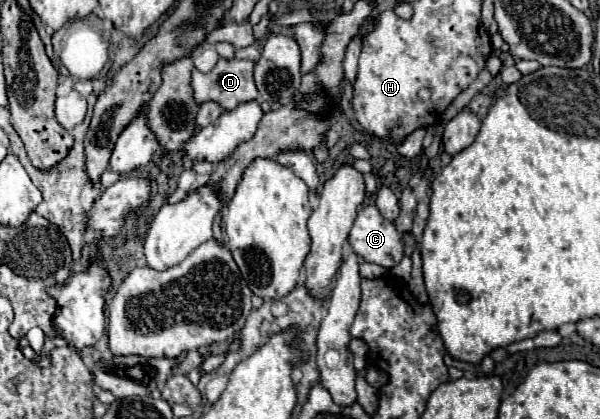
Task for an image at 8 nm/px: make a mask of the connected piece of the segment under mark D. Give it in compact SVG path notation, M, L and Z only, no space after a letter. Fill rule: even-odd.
M219 59L209 73L193 71L195 101L217 101L227 111L245 101L255 101L259 93L253 81L253 65L253 61Z

